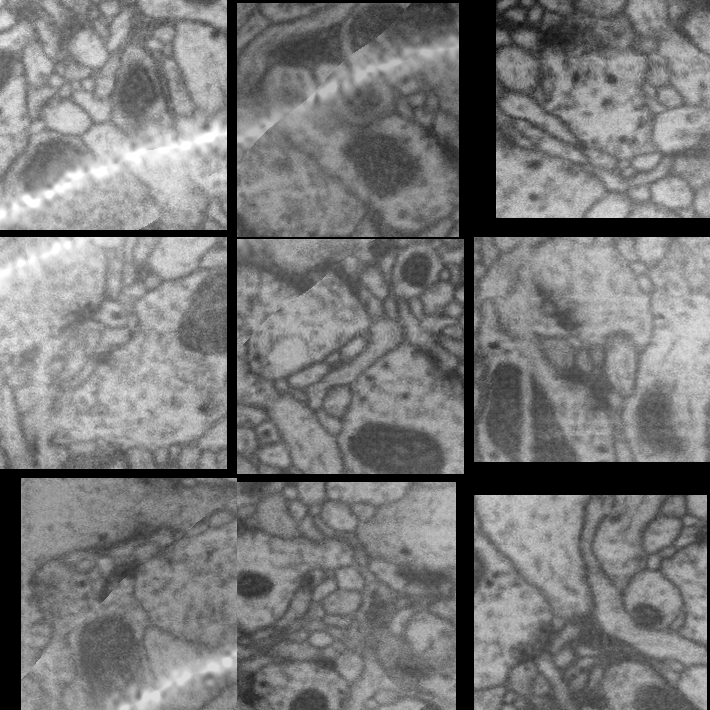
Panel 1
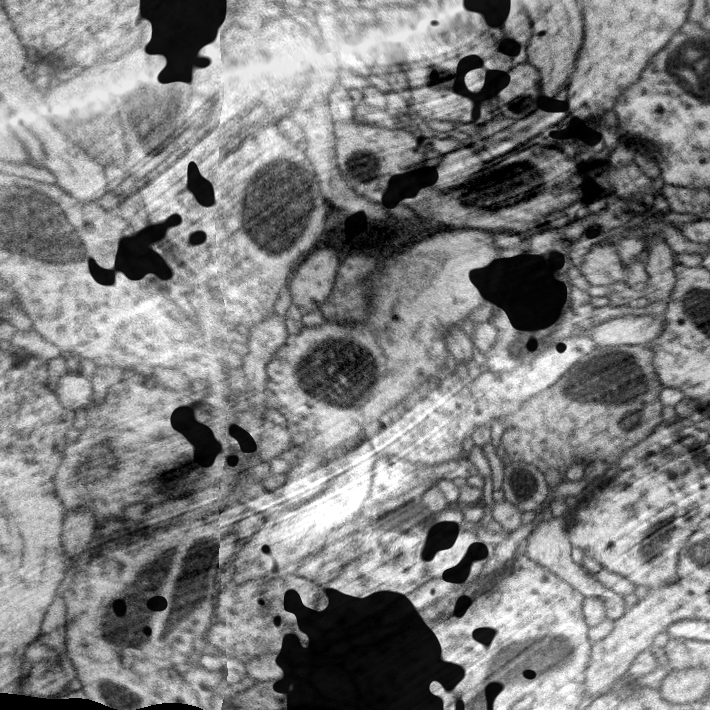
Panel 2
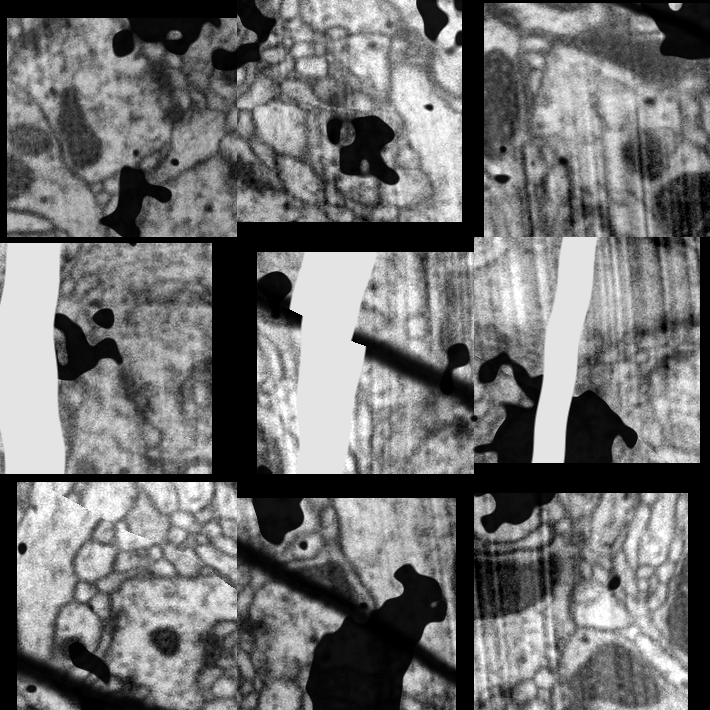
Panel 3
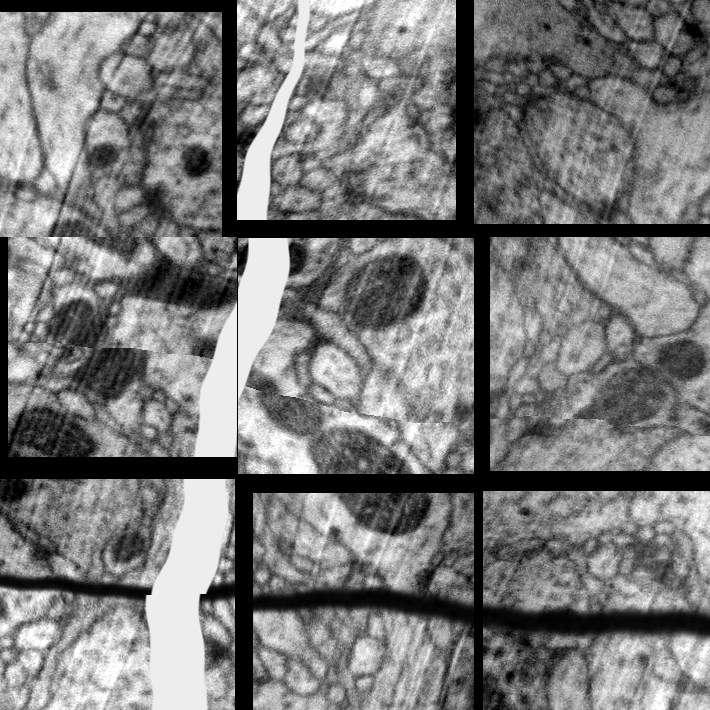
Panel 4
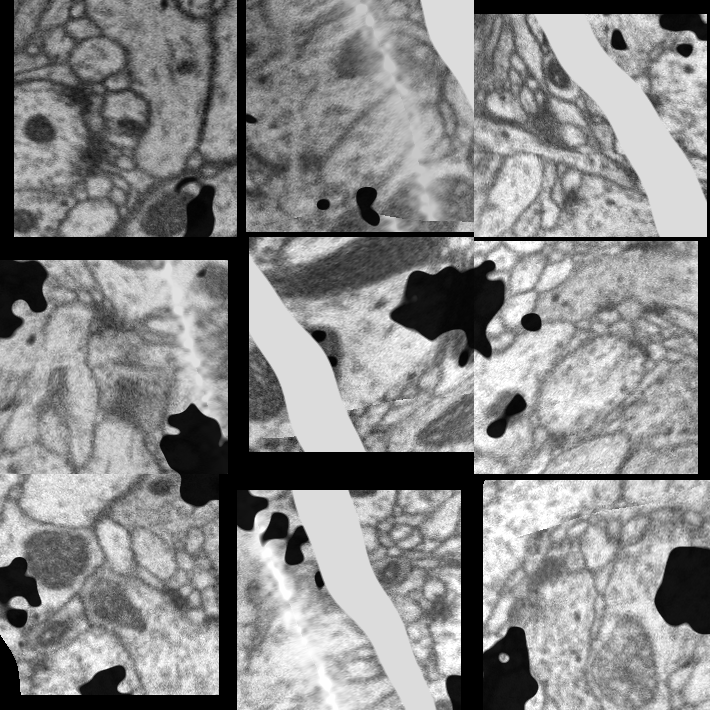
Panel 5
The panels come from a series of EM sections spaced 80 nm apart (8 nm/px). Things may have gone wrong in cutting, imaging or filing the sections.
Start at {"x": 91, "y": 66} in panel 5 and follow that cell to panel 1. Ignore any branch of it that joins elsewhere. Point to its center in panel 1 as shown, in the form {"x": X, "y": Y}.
{"x": 661, "y": 530}

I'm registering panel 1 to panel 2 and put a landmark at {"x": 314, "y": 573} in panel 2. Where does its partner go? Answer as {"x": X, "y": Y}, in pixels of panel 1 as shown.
{"x": 658, "y": 104}

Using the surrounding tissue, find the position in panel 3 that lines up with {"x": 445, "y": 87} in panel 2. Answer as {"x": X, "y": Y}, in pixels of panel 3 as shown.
{"x": 156, "y": 642}

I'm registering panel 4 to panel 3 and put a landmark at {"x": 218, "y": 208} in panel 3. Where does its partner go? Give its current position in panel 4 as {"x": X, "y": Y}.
{"x": 132, "y": 657}

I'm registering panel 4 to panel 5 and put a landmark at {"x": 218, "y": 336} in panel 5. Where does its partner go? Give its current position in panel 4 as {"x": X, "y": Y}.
{"x": 312, "y": 562}

